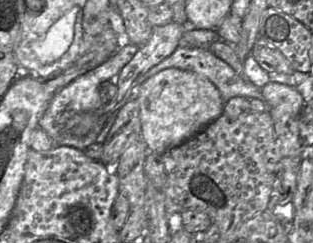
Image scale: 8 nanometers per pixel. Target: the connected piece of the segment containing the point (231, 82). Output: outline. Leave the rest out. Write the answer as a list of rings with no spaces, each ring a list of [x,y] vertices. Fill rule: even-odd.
[[[178,46],[177,49],[159,64],[153,66],[146,73],[140,75],[131,89],[131,98],[137,98],[138,87],[148,78],[167,68],[178,68],[191,71],[208,78],[220,91],[224,104],[232,97],[242,96],[249,99],[258,98],[263,100],[261,89],[248,81],[244,76],[237,74],[226,62],[222,61],[212,53],[209,48],[195,48]]]

